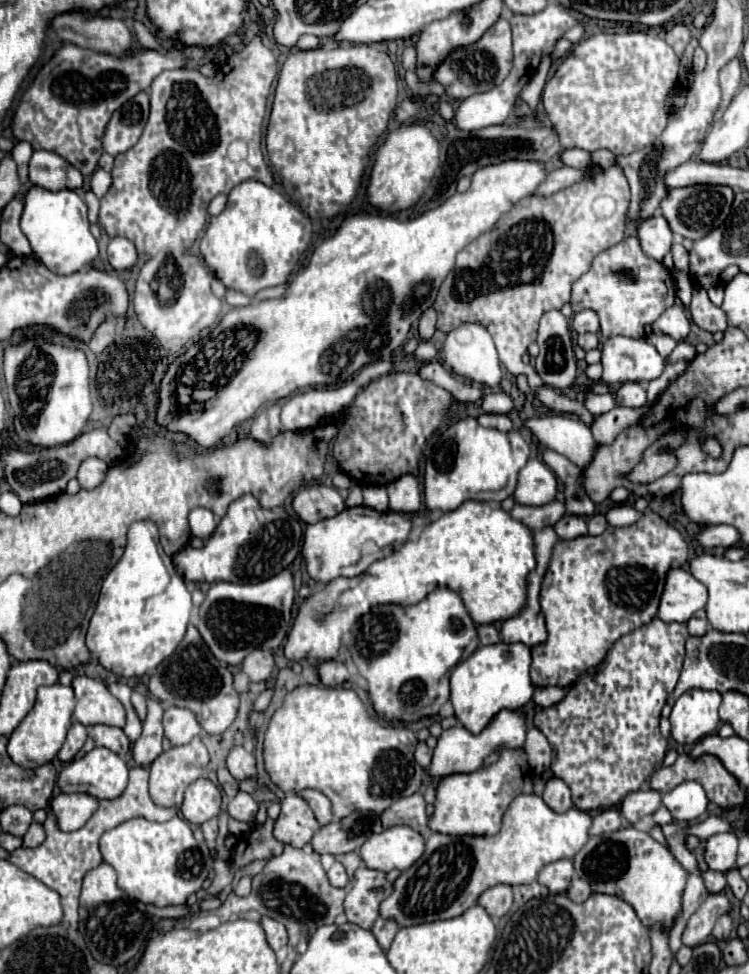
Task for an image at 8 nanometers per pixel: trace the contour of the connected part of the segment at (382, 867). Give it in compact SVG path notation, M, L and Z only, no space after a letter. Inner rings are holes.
M394 826L386 828L380 834L372 834L360 846L362 864L370 870L390 872L390 870L408 870L424 852L424 838L408 828Z

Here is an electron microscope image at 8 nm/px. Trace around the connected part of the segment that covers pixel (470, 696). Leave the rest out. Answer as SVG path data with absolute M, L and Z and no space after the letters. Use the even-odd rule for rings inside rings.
M522 642L516 644L488 644L478 646L472 656L462 660L450 674L450 700L456 710L456 718L474 734L484 730L490 720L502 710L520 710L534 692L530 682L530 648Z

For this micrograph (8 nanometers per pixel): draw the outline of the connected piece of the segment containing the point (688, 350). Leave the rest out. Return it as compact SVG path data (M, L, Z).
M678 342L678 346L670 352L670 356L666 358L666 362L678 362L678 360L690 360L696 356L694 346L690 346L688 342Z

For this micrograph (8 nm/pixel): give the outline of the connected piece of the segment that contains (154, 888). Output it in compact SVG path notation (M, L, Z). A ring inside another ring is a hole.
M180 816L166 822L130 818L100 838L100 852L104 862L114 866L118 886L132 898L154 906L184 904L186 898L204 884L214 866L206 842L198 842L192 836L188 822Z

